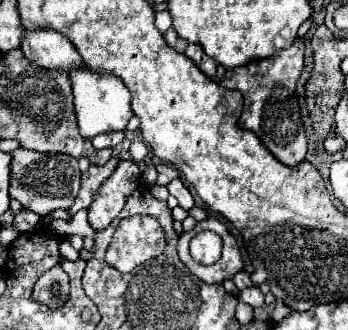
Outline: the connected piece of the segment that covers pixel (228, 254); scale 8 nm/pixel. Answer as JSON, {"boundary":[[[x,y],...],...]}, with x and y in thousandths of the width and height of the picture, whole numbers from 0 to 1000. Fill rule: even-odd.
{"boundary":[[[595,658],[583,670],[572,670],[549,700],[520,706],[514,736],[509,736],[509,767],[514,767],[520,791],[537,803],[537,815],[549,827],[560,827],[572,845],[583,845],[589,858],[635,858],[647,845],[664,845],[681,821],[698,815],[698,785],[693,785],[687,742],[675,730],[675,718],[618,658]],[[589,694],[618,700],[641,724],[641,773],[635,773],[635,785],[618,803],[601,803],[601,809],[560,797],[549,785],[549,773],[543,773],[543,730],[549,730],[549,718],[560,718],[572,700],[589,700]]]}

